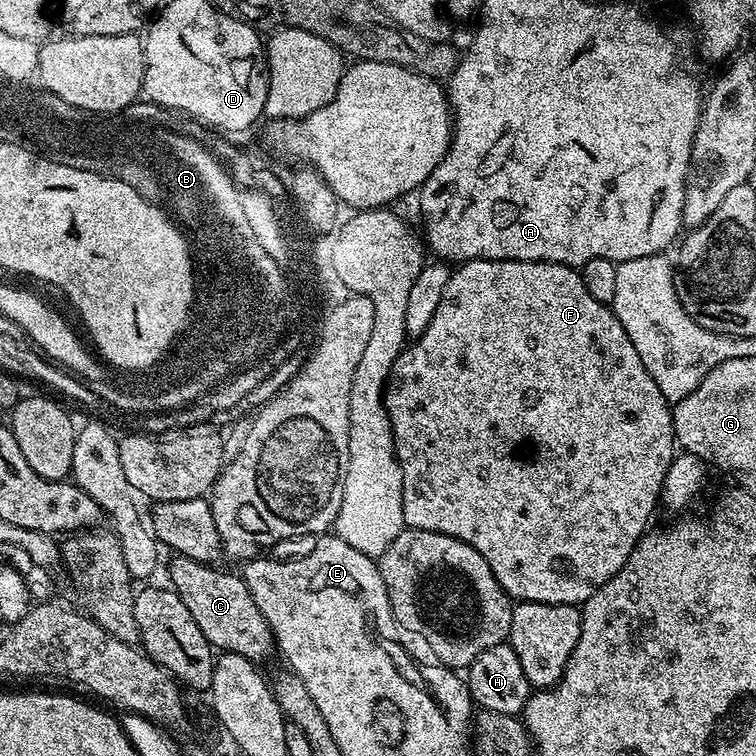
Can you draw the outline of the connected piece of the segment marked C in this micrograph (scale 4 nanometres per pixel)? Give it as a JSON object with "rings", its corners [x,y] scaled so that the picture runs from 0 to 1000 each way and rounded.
{"rings":[[[234,734],[231,739],[222,751],[226,776],[241,791],[241,796],[246,796],[246,807],[251,807],[257,823],[262,823],[262,833],[272,839],[282,858],[320,865],[335,876],[345,876],[362,862],[365,847],[321,765],[290,757],[290,750],[265,746],[245,735]]]}

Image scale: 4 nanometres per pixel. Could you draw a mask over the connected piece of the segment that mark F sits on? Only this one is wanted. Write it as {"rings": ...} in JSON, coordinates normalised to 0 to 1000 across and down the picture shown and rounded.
{"rings":[[[716,344],[612,345],[599,358],[595,373],[590,373],[585,399],[579,405],[579,410],[574,410],[574,421],[569,421],[569,431],[563,431],[561,440],[549,446],[521,479],[519,504],[508,526],[508,537],[513,541],[513,552],[519,560],[519,577],[524,582],[524,604],[532,622],[532,680],[534,681],[536,694],[553,701],[569,701],[579,706],[590,706],[595,712],[606,712],[611,717],[616,717],[616,722],[632,728],[632,733],[638,733],[638,738],[643,738],[643,749],[648,749],[648,754],[653,754],[653,765],[659,765],[659,775],[664,775],[664,780],[671,788],[677,790],[679,795],[683,796],[700,794],[701,796],[717,796],[718,799],[761,799],[767,802],[771,800],[774,794],[780,792],[802,769],[812,765],[812,759],[817,759],[817,754],[823,754],[828,738],[833,738],[839,722],[858,697],[857,687],[861,685],[868,667],[870,672],[874,665],[878,634],[886,622],[892,599],[897,593],[894,575],[889,571],[890,536],[877,524],[866,508],[865,500],[856,493],[854,485],[849,481],[849,475],[845,474],[844,464],[839,460],[839,454],[835,452],[828,437],[824,435],[823,426],[819,425],[806,403],[791,399],[791,394],[786,394],[786,389],[780,389],[775,384],[775,373],[770,373],[767,361],[761,353],[749,349],[724,349]]]}

